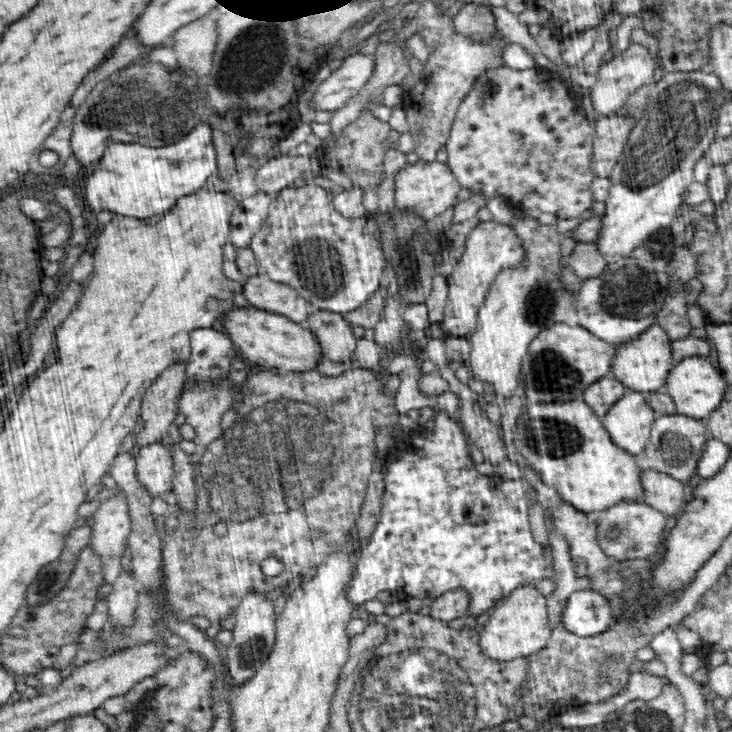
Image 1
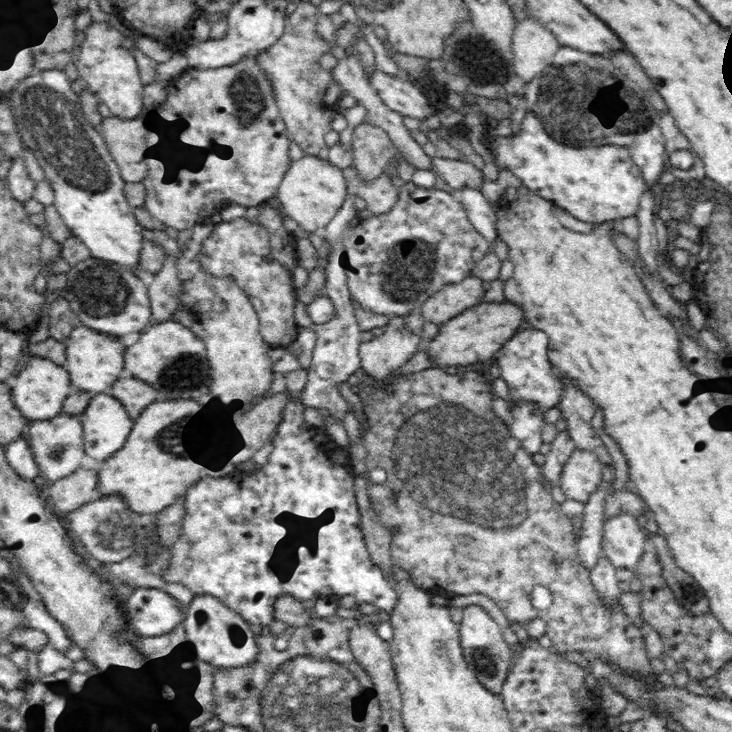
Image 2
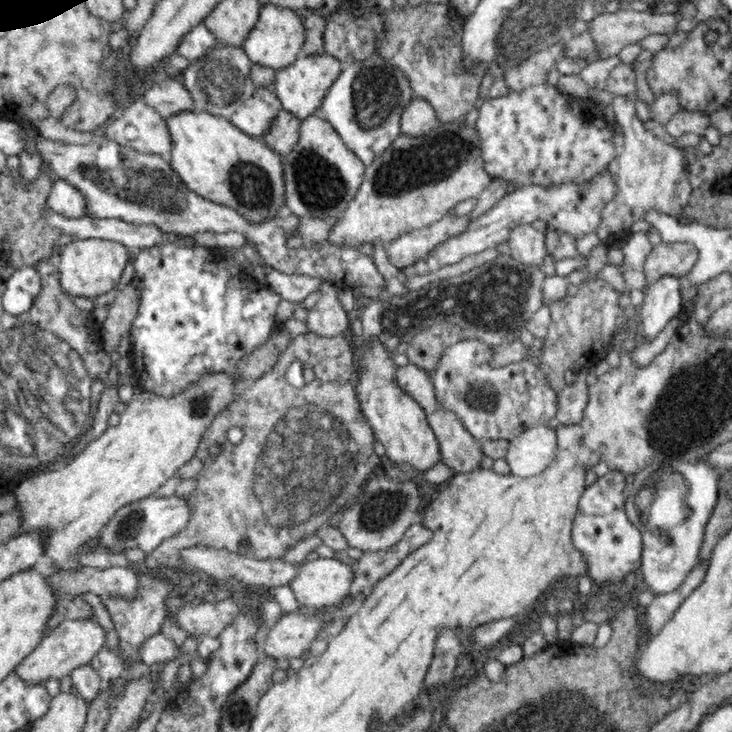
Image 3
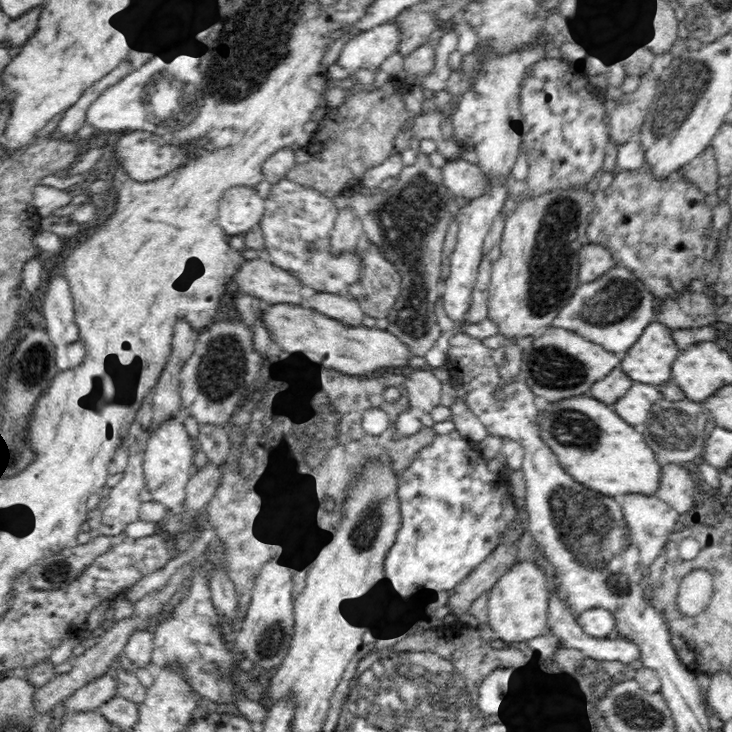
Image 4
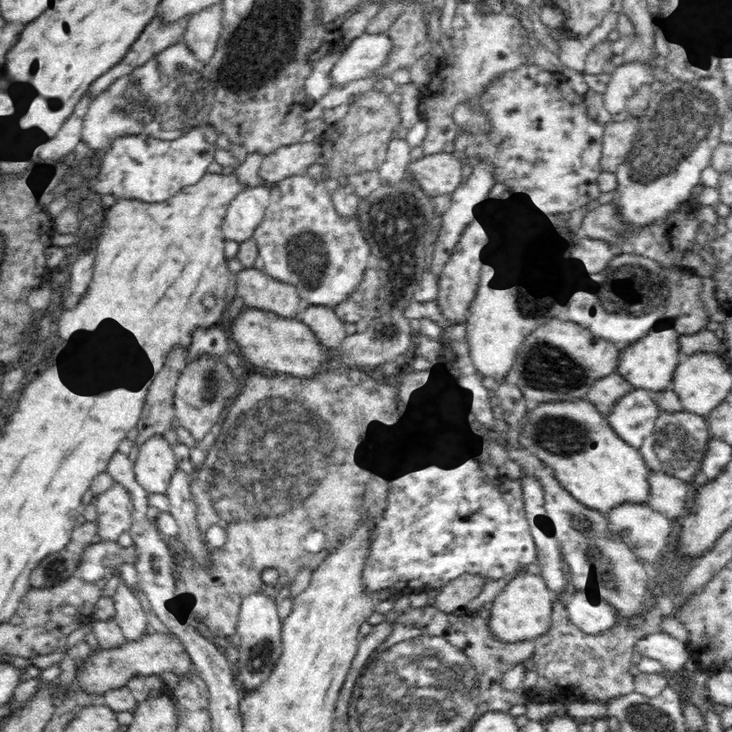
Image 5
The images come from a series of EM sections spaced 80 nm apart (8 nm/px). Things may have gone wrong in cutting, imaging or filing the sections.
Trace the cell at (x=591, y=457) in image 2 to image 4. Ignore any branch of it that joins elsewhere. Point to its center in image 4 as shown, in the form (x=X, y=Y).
(x=169, y=459)

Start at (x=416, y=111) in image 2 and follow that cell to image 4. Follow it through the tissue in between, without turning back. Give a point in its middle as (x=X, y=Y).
(x=368, y=50)

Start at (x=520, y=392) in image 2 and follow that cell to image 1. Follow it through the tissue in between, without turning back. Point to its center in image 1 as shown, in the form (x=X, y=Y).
(x=211, y=356)

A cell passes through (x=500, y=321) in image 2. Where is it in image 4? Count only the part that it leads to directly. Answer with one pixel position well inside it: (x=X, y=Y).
(x=350, y=349)

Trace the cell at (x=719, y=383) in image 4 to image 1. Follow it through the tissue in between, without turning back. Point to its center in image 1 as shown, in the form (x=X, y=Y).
(x=697, y=387)

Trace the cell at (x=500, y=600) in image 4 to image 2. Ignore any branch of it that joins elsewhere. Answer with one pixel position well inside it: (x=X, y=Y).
(x=216, y=635)

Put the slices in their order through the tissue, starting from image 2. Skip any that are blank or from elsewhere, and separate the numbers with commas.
2, 1, 5, 3, 4

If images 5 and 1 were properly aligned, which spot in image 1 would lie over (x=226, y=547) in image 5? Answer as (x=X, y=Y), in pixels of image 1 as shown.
(x=230, y=537)

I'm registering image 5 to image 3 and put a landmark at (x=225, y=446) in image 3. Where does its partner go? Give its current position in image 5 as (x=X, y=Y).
(x=314, y=529)

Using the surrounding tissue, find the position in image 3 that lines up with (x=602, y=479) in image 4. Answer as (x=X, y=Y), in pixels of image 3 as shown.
(x=188, y=164)

